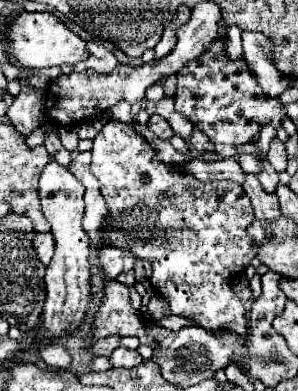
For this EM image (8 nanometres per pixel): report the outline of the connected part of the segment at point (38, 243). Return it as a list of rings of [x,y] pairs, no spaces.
[[[50,232],[48,234],[36,234],[32,244],[34,244],[36,252],[38,252],[40,262],[46,266],[54,256],[54,238],[52,238],[52,234]]]

